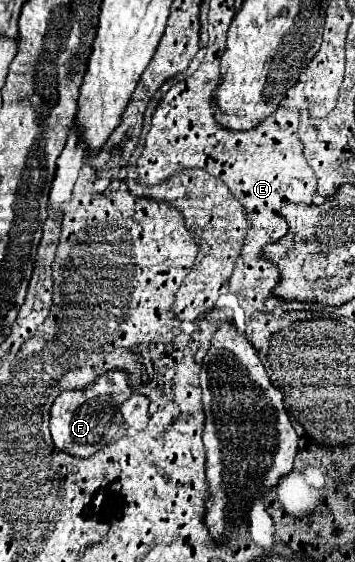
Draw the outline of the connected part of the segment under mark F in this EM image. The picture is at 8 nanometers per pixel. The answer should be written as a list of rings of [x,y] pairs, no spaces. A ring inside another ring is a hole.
[[[111,369],[81,389],[61,391],[51,407],[51,437],[55,447],[75,457],[91,457],[103,449],[123,425],[123,415],[119,409],[131,393],[129,371],[125,369]]]

